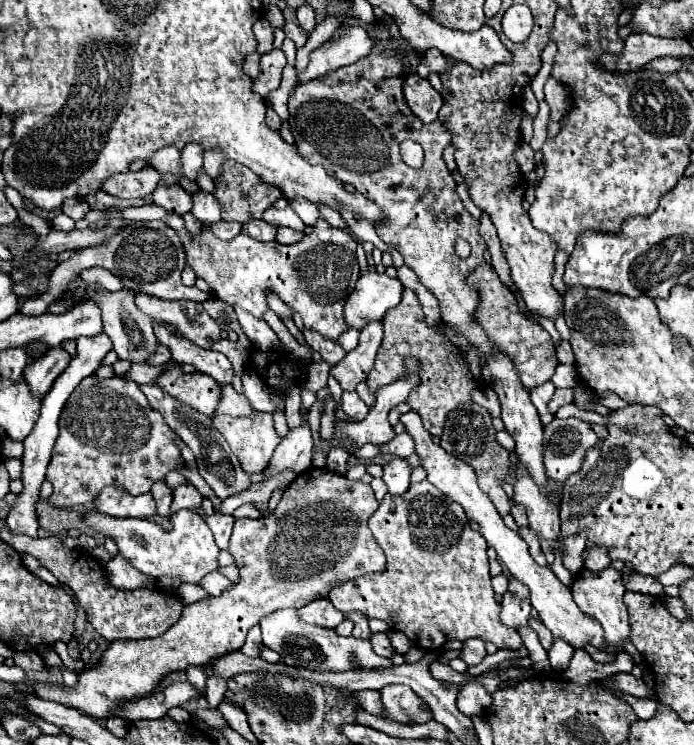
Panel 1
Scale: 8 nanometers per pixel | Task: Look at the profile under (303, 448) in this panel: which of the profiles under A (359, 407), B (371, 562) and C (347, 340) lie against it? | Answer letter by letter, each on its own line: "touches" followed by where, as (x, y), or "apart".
A: apart
B: touches (304, 470)
C: apart

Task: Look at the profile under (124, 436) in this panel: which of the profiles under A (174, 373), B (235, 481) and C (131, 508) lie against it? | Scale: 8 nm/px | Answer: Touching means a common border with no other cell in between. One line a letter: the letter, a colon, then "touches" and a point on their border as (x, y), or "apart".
A: apart
B: touches (154, 408)
C: touches (120, 489)

